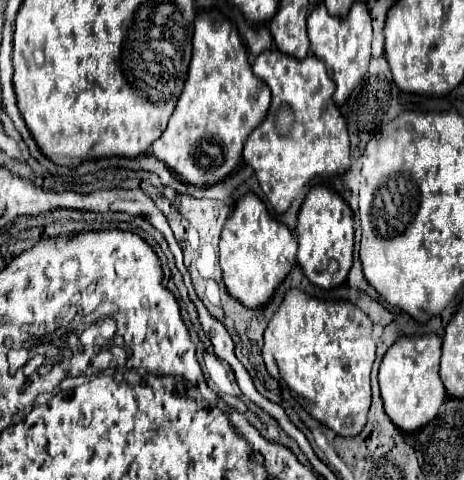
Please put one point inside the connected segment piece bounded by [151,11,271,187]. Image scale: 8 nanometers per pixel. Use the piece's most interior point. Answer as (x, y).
(222, 102)

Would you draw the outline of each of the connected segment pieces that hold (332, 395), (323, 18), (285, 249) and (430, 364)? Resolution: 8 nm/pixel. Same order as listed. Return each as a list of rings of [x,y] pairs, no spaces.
[[[289,289],[265,329],[263,359],[271,377],[283,379],[289,389],[299,393],[303,407],[313,419],[343,437],[355,437],[363,431],[371,405],[369,375],[375,361],[375,341],[373,323],[359,307],[347,301],[319,301],[301,289]]]
[[[319,3],[311,15],[307,17],[307,31],[311,39],[311,53],[325,61],[329,77],[335,83],[333,101],[337,105],[343,105],[351,91],[361,83],[361,79],[367,73],[367,65],[371,59],[371,15],[365,3],[355,3],[351,7],[351,13],[345,19],[329,15],[327,7]]]
[[[253,193],[239,199],[223,227],[219,241],[219,259],[227,293],[249,309],[259,309],[267,305],[279,283],[293,269],[295,255],[297,241],[293,233],[269,215],[265,203]]]
[[[415,335],[401,337],[385,353],[379,367],[379,385],[389,419],[403,431],[417,431],[425,427],[439,411],[445,401],[445,387],[439,377],[441,359],[441,337],[437,335]]]

